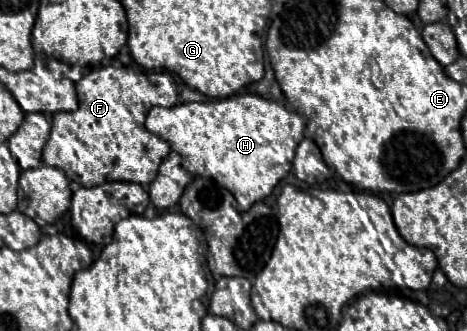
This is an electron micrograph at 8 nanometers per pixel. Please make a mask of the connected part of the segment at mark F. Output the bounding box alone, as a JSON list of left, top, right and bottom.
[43,66,177,186]

